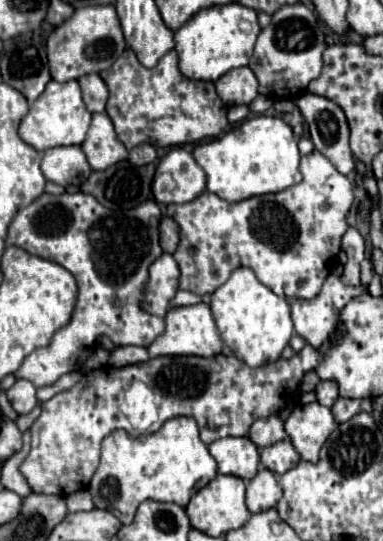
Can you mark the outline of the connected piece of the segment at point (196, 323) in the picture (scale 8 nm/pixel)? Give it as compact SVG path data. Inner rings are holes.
M203 302L193 306L177 306L165 314L165 332L155 338L155 342L147 348L149 356L217 356L221 354L223 340L217 332L211 308Z

